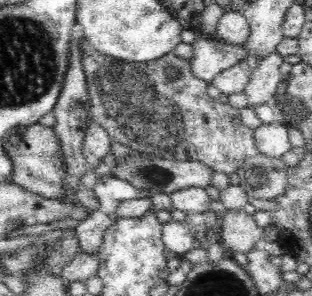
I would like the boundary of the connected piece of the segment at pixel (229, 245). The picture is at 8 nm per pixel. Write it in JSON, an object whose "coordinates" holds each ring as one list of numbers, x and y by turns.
{"coordinates":[[225,211,220,216,221,239,220,243,225,255,232,251,248,253,256,248,256,243,262,238,263,229,257,227,257,222,246,211]]}

